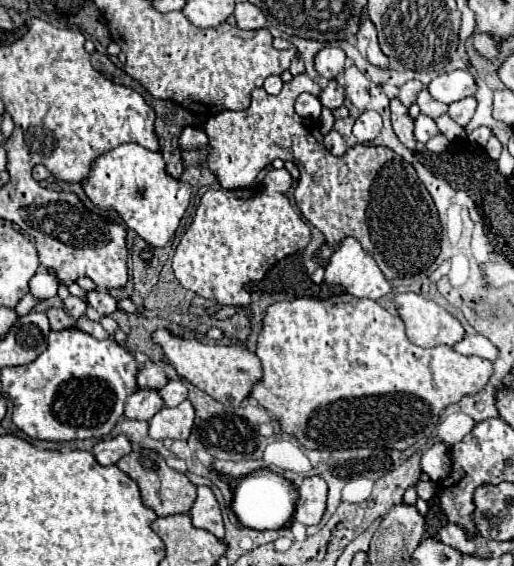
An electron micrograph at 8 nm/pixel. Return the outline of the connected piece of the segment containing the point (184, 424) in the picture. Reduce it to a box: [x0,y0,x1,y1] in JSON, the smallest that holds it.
[148,401,194,441]

